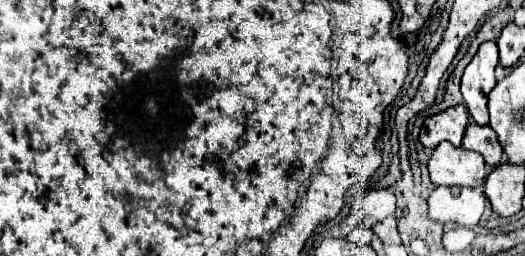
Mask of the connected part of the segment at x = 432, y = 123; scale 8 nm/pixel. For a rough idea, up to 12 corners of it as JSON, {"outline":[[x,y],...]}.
{"outline":[[464,104],[424,120],[420,142],[436,148],[448,140],[462,146],[468,126]]}

